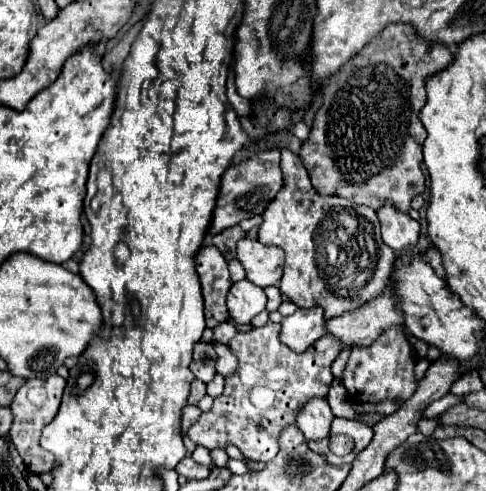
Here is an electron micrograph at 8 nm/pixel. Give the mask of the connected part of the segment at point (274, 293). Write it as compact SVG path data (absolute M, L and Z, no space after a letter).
M268 286L264 292L266 292L266 296L268 296L268 306L266 306L266 310L268 310L268 312L278 310L278 306L282 304L282 292L280 292L276 286Z

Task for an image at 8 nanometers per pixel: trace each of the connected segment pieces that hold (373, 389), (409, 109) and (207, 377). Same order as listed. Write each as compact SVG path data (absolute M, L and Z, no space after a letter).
M392 326L384 330L384 334L380 334L370 346L356 348L354 354L350 354L342 374L342 384L346 386L352 402L404 402L416 392L418 386L414 368L416 360L412 358L412 348L404 336L404 330L400 326Z
M390 24L390 28L386 28L384 32L380 32L380 36L376 40L372 40L372 44L368 44L368 48L364 48L364 52L358 52L336 76L332 76L332 80L328 80L328 84L322 90L322 106L314 116L314 126L310 132L310 138L302 144L300 150L300 160L304 164L304 168L310 174L312 186L320 192L320 194L334 194L334 196L346 196L350 198L354 204L364 204L370 206L374 210L382 208L384 204L394 204L398 210L408 212L412 198L426 194L428 186L426 186L426 176L422 172L422 144L428 136L422 120L420 120L420 110L426 104L426 78L432 74L438 74L442 70L446 70L450 64L454 62L454 50L452 48L440 48L440 44L424 44L424 40L416 40L416 36L412 36L412 28L408 26L400 26L400 24Z
M198 342L194 346L194 358L190 370L202 382L210 382L216 376L216 342Z

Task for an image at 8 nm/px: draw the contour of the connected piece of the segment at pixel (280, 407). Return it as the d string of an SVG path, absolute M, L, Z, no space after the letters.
M268 322L260 328L238 332L228 346L236 352L240 364L236 372L226 378L224 392L214 398L212 410L204 412L196 424L192 424L188 436L194 444L202 444L210 450L232 444L254 462L270 462L278 454L280 432L296 424L304 404L312 398L328 396L334 380L330 366L344 344L340 338L326 334L298 354L280 340L280 324Z

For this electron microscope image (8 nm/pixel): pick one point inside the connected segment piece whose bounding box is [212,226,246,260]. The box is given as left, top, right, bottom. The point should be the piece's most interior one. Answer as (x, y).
(226, 241)

